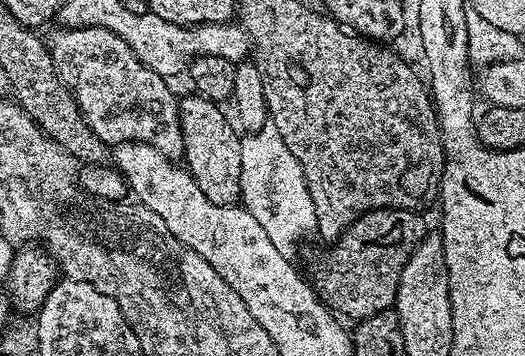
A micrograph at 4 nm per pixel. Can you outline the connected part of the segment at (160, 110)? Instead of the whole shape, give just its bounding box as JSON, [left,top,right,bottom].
[49,27,183,162]

